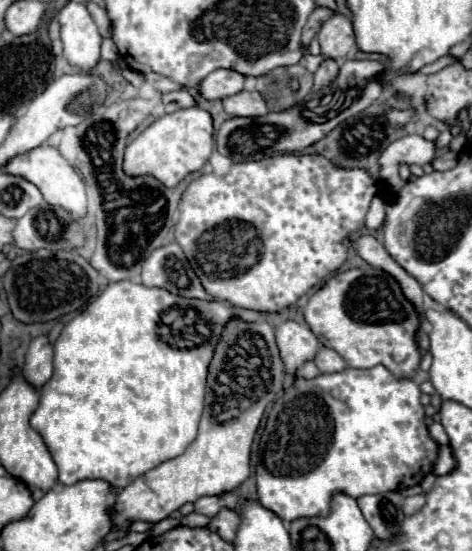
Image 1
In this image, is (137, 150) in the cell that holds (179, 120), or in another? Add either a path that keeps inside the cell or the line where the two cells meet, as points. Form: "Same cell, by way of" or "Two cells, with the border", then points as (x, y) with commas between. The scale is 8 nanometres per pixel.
Same cell, by way of (160, 129)

